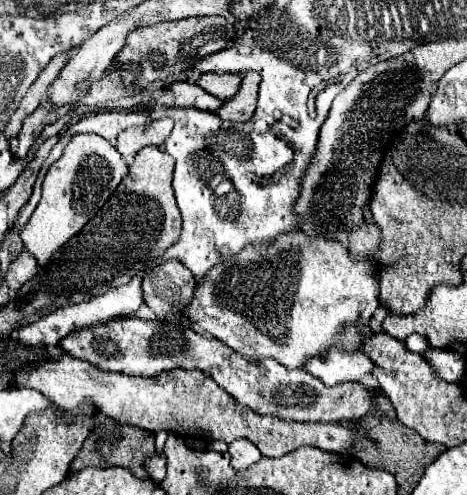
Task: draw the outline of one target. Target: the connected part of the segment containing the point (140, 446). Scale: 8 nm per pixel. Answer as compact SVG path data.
M102 417L100 423L98 423L98 427L94 427L94 431L90 433L90 437L84 441L80 453L70 463L70 475L76 475L84 467L114 467L114 465L118 465L118 467L130 469L138 479L148 479L148 471L144 469L144 461L148 457L152 457L152 453L156 453L154 433L148 433L144 429L130 427L126 423Z

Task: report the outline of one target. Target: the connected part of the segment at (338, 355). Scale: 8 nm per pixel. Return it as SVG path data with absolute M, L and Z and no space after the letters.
M328 351L324 355L312 357L306 363L306 371L314 377L322 379L326 385L346 383L346 381L360 381L364 375L372 373L376 363L370 361L364 353L346 353L346 351Z

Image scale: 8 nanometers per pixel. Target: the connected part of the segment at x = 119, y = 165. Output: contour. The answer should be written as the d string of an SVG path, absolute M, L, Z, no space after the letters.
M78 133L72 137L64 155L48 169L42 183L42 199L32 213L28 225L20 231L24 247L44 267L52 255L64 247L80 229L104 207L116 185L128 175L124 157L104 137L96 133Z

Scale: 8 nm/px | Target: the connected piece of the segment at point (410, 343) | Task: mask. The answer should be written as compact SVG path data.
M414 333L412 337L408 337L408 339L406 339L406 347L408 347L410 351L416 351L416 353L424 353L424 351L432 349L432 347L428 345L428 341L424 341L424 337L420 337L420 333Z

